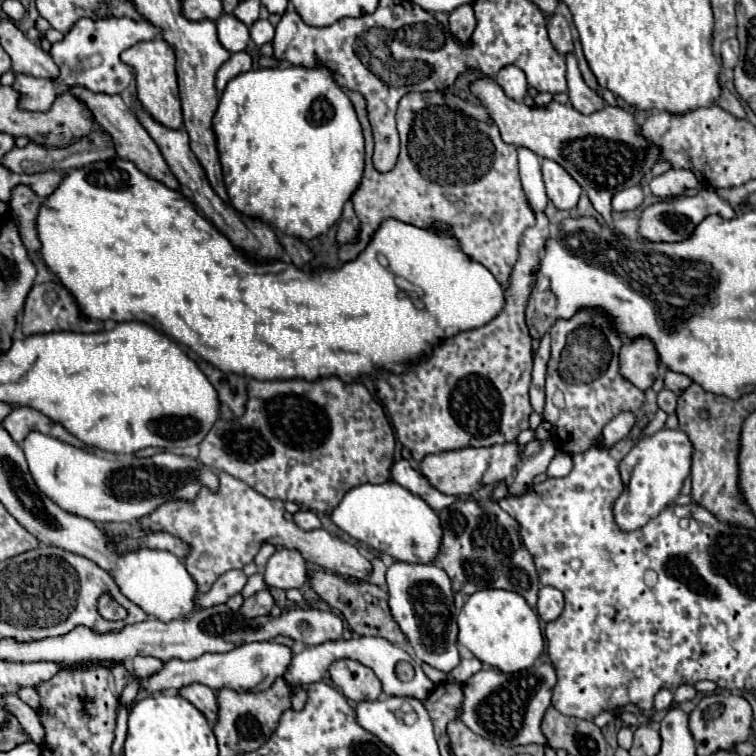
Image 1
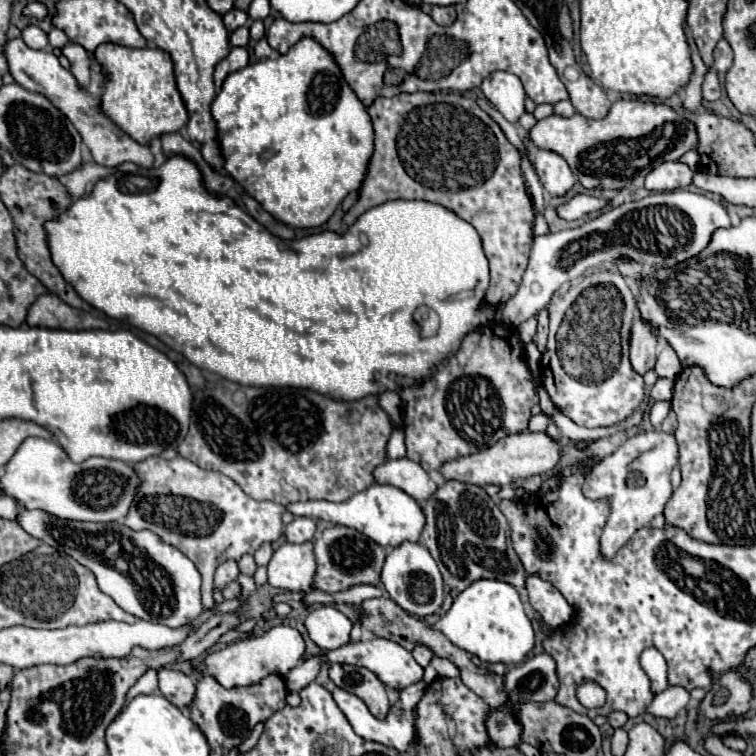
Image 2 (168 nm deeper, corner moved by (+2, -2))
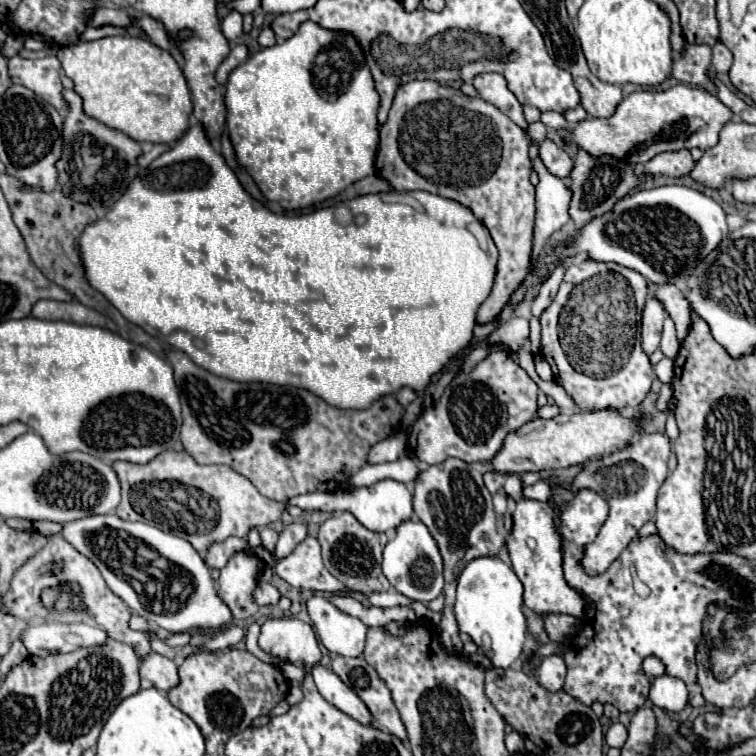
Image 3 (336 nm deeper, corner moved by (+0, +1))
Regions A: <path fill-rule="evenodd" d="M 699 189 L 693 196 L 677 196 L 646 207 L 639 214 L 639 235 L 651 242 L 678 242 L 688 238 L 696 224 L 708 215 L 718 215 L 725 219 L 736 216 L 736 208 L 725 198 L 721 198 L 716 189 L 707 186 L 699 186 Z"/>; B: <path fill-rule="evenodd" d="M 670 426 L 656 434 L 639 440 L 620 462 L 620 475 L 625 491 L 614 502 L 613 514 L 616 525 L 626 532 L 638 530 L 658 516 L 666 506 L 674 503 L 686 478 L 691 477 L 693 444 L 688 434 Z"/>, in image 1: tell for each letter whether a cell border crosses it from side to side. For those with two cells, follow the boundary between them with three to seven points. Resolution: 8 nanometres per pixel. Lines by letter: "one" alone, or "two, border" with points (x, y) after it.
A: one
B: one

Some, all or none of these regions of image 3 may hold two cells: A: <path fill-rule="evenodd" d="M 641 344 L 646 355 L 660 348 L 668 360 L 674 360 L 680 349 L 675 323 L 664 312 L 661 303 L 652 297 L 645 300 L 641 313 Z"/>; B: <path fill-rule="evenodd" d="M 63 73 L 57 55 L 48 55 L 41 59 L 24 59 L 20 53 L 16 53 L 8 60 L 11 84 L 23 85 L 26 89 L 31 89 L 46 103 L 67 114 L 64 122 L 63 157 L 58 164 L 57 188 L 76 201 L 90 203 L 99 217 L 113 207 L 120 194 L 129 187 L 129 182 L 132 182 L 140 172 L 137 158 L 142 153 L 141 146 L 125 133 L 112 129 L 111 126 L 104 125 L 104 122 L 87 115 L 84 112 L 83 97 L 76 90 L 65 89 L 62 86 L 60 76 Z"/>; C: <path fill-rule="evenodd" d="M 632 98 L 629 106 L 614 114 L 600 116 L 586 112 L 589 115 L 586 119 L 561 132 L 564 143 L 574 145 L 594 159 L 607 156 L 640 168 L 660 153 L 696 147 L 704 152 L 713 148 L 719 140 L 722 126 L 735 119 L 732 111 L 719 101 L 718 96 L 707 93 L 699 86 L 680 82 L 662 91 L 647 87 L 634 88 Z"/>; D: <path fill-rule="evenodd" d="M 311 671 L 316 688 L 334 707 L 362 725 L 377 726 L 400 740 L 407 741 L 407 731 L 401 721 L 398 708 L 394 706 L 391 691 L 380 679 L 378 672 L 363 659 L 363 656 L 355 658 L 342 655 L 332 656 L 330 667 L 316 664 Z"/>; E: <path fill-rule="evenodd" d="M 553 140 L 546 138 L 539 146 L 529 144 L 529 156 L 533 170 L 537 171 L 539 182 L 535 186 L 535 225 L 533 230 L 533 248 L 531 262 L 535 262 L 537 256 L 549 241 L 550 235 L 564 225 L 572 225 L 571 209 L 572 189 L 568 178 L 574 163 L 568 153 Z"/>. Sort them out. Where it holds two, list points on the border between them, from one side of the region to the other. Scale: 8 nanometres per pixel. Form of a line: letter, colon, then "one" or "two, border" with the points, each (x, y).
A: two, border (666, 315), (662, 323), (659, 347)
B: two, border (64, 88), (62, 90), (63, 98), (68, 106), (68, 110), (65, 112)
C: one
D: two, border (330, 667), (363, 702), (371, 714), (375, 725)
E: two, border (539, 146), (538, 158), (544, 167), (554, 176), (567, 181)

